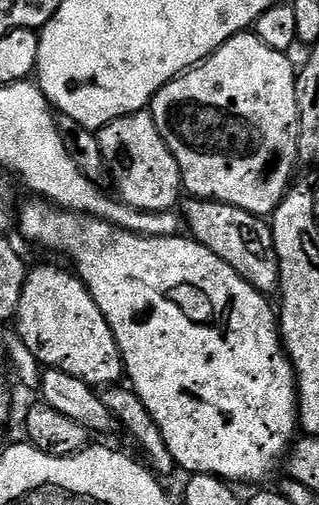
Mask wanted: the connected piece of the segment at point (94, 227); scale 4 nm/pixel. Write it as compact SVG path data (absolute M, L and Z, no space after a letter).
M41 198L31 199L31 204L22 208L22 213L17 213L16 228L19 228L34 244L43 244L46 248L55 248L58 252L70 256L75 264L78 279L86 283L86 289L92 294L96 306L100 306L100 314L112 326L112 334L116 338L116 346L122 355L122 366L125 379L129 387L148 406L148 414L160 426L164 434L164 442L168 442L168 450L172 450L172 458L179 469L183 468L186 474L201 474L203 476L217 476L227 482L234 480L251 480L258 484L266 480L274 472L274 467L279 467L280 461L287 455L292 441L295 439L294 431L299 431L298 423L298 381L294 375L294 367L290 365L290 359L286 357L286 349L282 347L282 333L280 320L270 309L270 304L265 295L256 291L253 286L228 262L216 258L212 250L208 250L199 240L189 235L165 236L137 236L123 228L115 228L114 225L97 220L95 216L83 216L77 212L67 212L65 208L59 208Z

